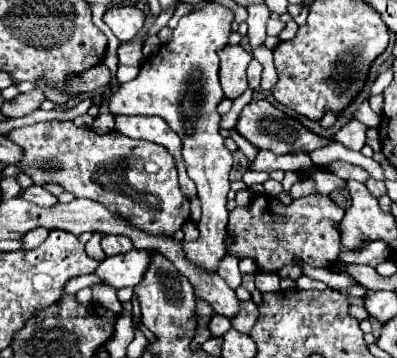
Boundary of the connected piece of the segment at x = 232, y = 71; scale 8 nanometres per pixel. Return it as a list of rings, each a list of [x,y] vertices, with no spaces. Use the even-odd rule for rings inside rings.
[[[228,45],[220,53],[220,85],[228,99],[240,97],[248,89],[246,67],[252,59],[240,45]]]

